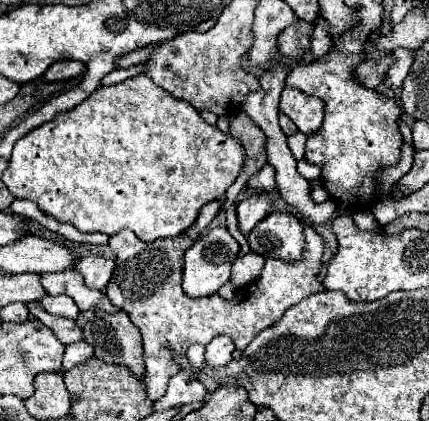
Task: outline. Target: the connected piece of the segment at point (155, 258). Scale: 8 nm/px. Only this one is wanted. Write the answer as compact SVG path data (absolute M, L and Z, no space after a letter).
M208 202L196 224L182 232L176 238L162 238L154 242L142 242L134 232L122 230L110 238L110 248L116 254L116 268L106 286L106 296L116 308L128 312L132 324L140 330L144 342L144 364L146 372L142 382L146 386L148 397L156 402L160 400L168 388L168 380L172 374L180 372L176 364L176 356L184 356L192 344L208 344L216 336L230 336L238 350L246 346L260 334L260 330L272 326L284 310L300 302L302 298L326 290L318 278L322 268L322 236L304 228L306 234L306 258L296 264L284 264L280 260L268 258L262 270L262 276L246 288L236 290L232 300L224 300L220 294L212 294L208 298L190 298L182 290L182 264L184 252L190 248L200 232L214 220L222 202Z

